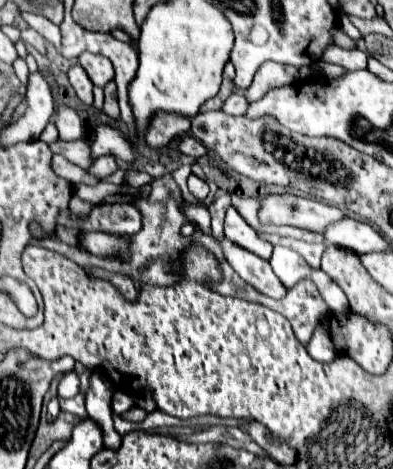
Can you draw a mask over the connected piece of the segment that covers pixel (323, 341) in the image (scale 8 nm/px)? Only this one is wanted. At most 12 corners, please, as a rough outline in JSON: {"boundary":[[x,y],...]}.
{"boundary":[[329,312],[321,316],[309,352],[319,362],[331,362],[337,350],[331,342],[327,328],[323,326]]}

